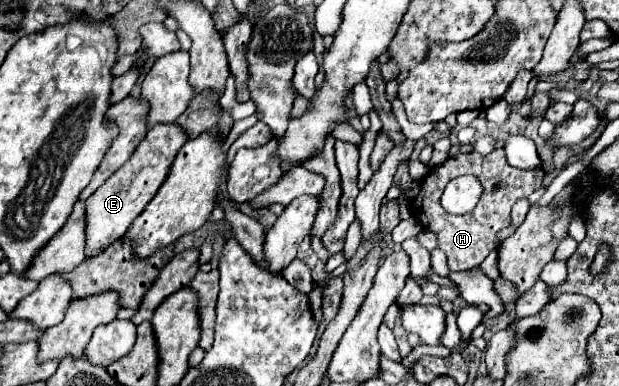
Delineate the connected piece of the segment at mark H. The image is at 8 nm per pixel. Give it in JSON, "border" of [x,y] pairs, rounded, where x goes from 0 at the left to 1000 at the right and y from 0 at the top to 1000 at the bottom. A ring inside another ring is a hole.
{"border":[[[798,389],[792,399],[769,399],[769,394],[756,394],[756,399],[740,399],[733,409],[724,409],[721,420],[701,430],[695,440],[695,451],[682,466],[679,477],[679,503],[662,523],[669,565],[675,565],[675,575],[698,596],[708,611],[708,642],[724,663],[724,694],[730,705],[737,699],[756,699],[766,689],[775,689],[775,679],[808,637],[808,622],[801,617],[801,601],[808,591],[824,585],[824,539],[840,518],[840,513],[853,513],[863,492],[869,492],[876,482],[876,461],[879,461],[879,440],[876,435],[859,435],[859,440],[837,440],[827,435],[814,404],[814,389]],[[746,451],[763,451],[775,466],[782,497],[775,508],[775,523],[769,528],[769,539],[750,560],[740,554],[724,554],[714,528],[711,528],[711,508],[717,497],[717,482]]]}

